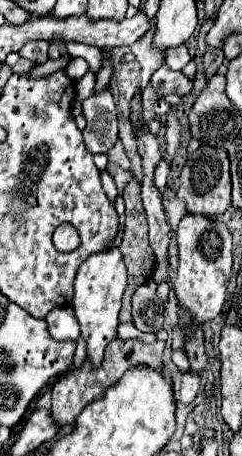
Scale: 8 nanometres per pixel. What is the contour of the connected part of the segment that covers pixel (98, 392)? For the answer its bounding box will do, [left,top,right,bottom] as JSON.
[51,339,165,427]

